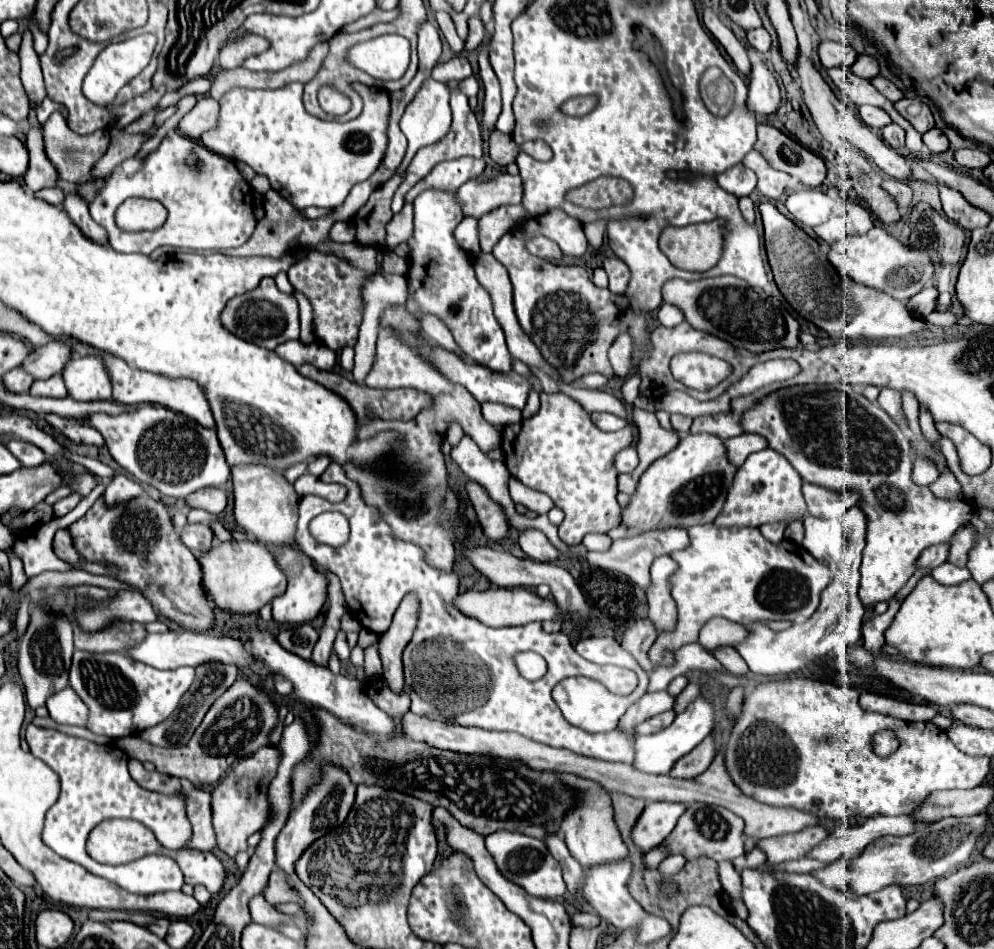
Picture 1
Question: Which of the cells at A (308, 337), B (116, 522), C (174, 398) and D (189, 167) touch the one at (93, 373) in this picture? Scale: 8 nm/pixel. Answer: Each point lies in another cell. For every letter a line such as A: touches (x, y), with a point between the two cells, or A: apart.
A: apart
B: apart
C: touches (108, 375)
D: apart

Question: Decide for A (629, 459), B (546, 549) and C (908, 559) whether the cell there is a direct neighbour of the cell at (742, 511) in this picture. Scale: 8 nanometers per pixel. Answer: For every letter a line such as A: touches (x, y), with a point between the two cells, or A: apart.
A: apart
B: apart
C: touches (788, 461)

